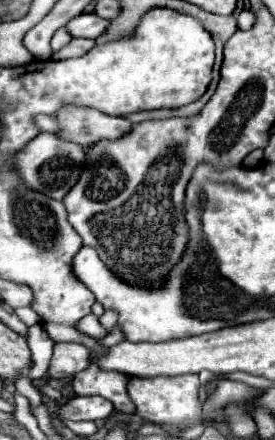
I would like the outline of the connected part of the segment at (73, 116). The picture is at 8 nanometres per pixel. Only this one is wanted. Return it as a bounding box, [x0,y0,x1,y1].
[55,106,131,146]

